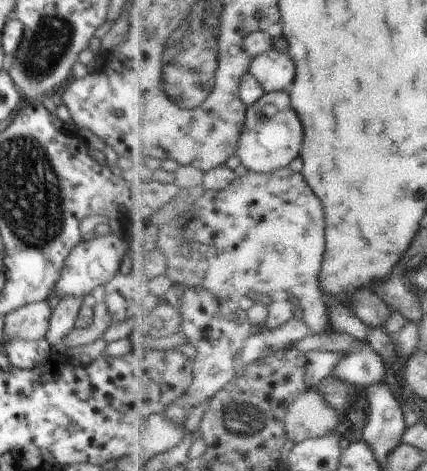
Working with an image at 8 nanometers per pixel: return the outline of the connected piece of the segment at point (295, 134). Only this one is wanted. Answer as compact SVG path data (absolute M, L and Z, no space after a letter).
M285 91L271 92L249 108L248 120L241 136L238 154L246 170L273 173L293 165L305 145L305 125L291 105L291 95Z

